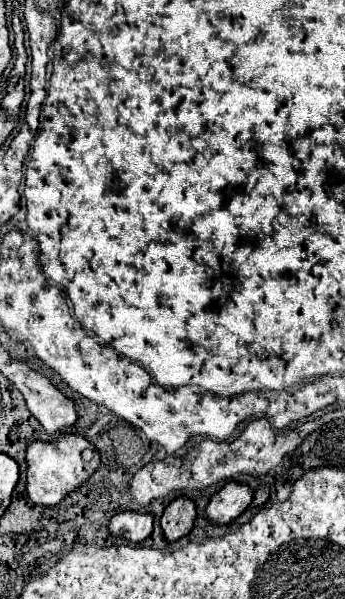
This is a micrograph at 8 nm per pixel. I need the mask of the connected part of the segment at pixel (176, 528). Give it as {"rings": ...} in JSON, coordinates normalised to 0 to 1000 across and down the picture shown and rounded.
{"rings":[[[516,828],[499,835],[470,861],[470,885],[487,905],[539,895],[568,868],[568,841],[545,828]]]}

